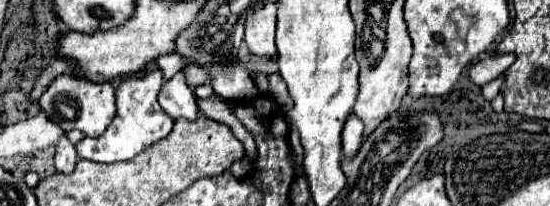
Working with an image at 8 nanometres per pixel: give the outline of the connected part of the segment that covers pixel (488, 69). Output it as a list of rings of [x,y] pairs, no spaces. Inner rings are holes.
[[[491,55],[487,59],[481,59],[477,61],[471,71],[469,71],[469,77],[473,83],[477,85],[485,85],[489,81],[493,81],[495,77],[503,75],[513,63],[515,63],[515,55]]]

